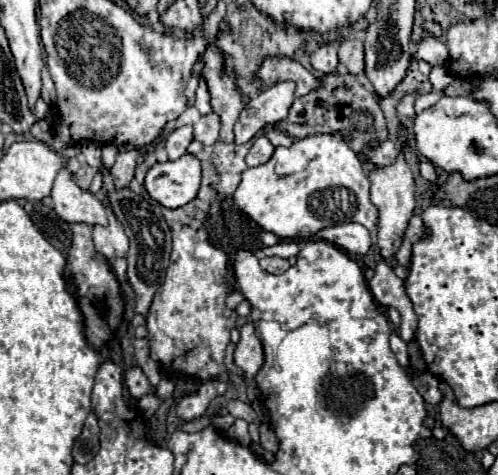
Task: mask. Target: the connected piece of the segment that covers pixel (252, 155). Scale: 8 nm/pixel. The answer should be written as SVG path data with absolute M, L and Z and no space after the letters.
M260 134L254 140L254 144L252 144L252 148L250 148L248 156L246 156L246 164L248 166L260 166L260 164L268 162L272 154L274 154L274 146L270 144L270 140L264 134Z

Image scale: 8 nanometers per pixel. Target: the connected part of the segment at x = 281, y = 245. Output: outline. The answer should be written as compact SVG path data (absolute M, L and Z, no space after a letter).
M278 242L274 246L262 248L264 256L278 256L278 258L290 258L298 254L298 244L296 242Z

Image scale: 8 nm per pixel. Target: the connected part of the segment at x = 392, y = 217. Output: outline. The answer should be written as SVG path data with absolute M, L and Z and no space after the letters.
M404 156L396 160L392 166L384 168L370 168L368 178L372 180L372 204L378 210L378 232L376 232L376 246L380 248L380 256L386 262L394 262L394 256L402 244L404 232L408 228L408 222L414 214L414 178L412 170L406 164Z

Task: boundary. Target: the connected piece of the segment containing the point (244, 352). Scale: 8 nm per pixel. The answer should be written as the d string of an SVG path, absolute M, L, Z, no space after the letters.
M250 322L240 328L240 342L236 344L236 350L234 350L234 362L244 372L244 380L246 382L254 380L256 372L264 364L262 342L256 336L254 324L250 324Z

